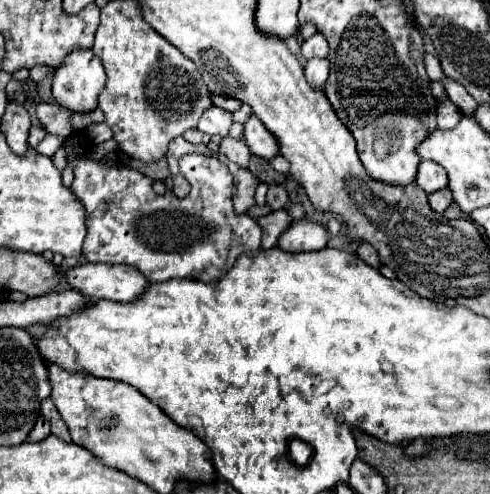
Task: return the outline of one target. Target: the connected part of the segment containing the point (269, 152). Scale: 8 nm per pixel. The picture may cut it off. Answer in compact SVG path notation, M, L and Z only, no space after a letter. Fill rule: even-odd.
M249 116L249 120L243 124L243 140L249 146L249 150L261 158L271 160L277 156L277 140L273 140L273 134L261 124L257 116Z

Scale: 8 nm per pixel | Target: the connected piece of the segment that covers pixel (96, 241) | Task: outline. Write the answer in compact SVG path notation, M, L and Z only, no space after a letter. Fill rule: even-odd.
M41 102L37 106L37 118L41 128L47 134L53 134L63 140L63 148L67 150L67 160L73 162L73 196L83 204L87 214L87 238L83 242L83 258L89 262L105 262L105 264L129 264L137 268L149 282L165 282L171 278L191 278L201 282L215 282L223 278L227 268L235 264L237 256L251 250L261 250L261 228L247 214L235 214L231 194L233 194L233 176L229 168L217 160L215 156L203 154L185 154L181 158L181 172L191 182L191 192L185 198L177 198L173 192L155 194L151 188L151 178L127 168L127 166L111 166L107 168L101 162L89 160L89 152L93 144L87 140L87 130L77 130L71 124L71 110L59 104Z

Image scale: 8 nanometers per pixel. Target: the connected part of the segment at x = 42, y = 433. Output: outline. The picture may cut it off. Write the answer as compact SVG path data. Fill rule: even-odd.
M39 418L37 424L35 424L35 428L33 428L33 432L29 434L29 442L39 442L39 440L43 440L47 436L49 436L49 422Z

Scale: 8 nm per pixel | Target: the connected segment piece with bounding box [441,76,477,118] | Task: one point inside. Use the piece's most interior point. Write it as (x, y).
(457, 95)

